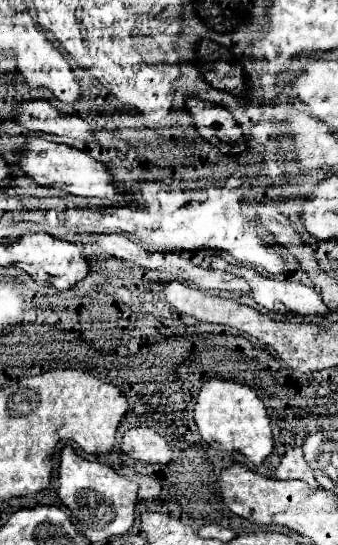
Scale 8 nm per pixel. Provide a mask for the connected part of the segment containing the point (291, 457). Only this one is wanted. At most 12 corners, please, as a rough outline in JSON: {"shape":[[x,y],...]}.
{"shape":[[300,447],[286,451],[278,479],[300,479],[320,487]]}

